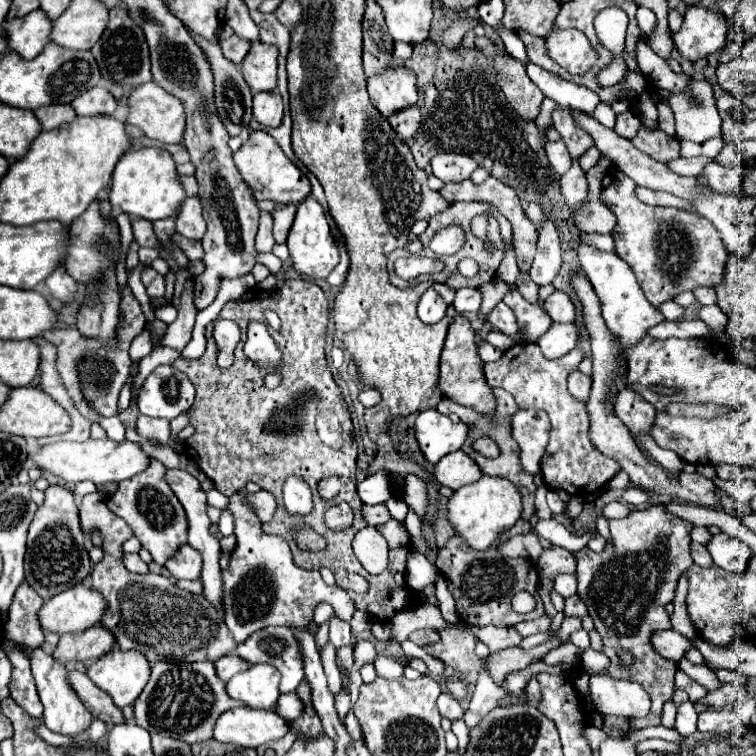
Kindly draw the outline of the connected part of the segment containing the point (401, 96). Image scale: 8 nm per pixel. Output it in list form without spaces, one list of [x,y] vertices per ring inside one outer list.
[[[388,66],[368,78],[368,94],[384,116],[412,106],[418,102],[416,72],[408,66]]]

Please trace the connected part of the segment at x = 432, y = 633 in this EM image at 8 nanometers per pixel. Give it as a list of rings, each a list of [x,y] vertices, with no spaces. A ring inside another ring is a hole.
[[[424,628],[424,630],[412,632],[412,634],[410,634],[410,640],[412,640],[414,644],[418,644],[420,648],[424,648],[424,646],[434,644],[436,640],[440,640],[440,634],[438,634],[438,630],[434,630],[434,628]]]

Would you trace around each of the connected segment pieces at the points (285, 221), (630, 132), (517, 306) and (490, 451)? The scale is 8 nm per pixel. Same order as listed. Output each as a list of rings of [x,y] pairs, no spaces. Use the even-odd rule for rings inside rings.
[[[288,204],[288,206],[284,206],[284,208],[278,208],[272,216],[274,216],[274,230],[272,230],[272,234],[274,234],[274,240],[278,242],[278,244],[284,244],[286,242],[286,238],[288,238],[288,232],[290,232],[290,226],[292,226],[292,222],[294,222],[294,214],[296,214],[296,204]]]
[[[624,112],[624,114],[618,114],[616,116],[614,130],[622,138],[632,138],[638,132],[640,126],[642,126],[642,122],[640,122],[640,118],[634,112]]]
[[[518,290],[506,294],[504,304],[508,304],[514,310],[518,324],[522,326],[522,330],[528,334],[530,340],[538,340],[552,326],[552,318],[544,312],[544,308],[526,302]]]
[[[480,438],[474,442],[474,448],[482,454],[482,456],[488,456],[488,458],[496,458],[500,454],[498,446],[490,440],[490,438]]]

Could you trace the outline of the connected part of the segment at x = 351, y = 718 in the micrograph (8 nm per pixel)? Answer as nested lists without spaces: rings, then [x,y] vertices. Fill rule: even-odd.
[[[350,710],[348,712],[348,716],[346,716],[346,720],[344,720],[344,726],[346,726],[346,730],[348,730],[348,734],[356,740],[356,738],[362,738],[362,732],[360,732],[360,722],[356,720],[356,716],[354,716],[354,712]]]

